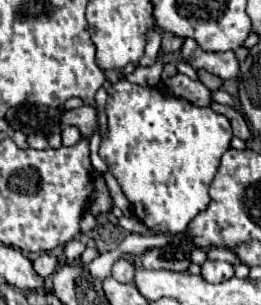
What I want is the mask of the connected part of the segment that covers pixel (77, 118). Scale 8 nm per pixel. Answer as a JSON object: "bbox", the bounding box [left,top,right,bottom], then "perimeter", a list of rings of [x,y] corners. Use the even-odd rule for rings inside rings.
{"bbox":[61,106,97,138],"perimeter":[[[81,106],[77,110],[61,110],[61,124],[73,124],[83,132],[85,138],[89,138],[97,126],[97,110],[91,106]]]}

